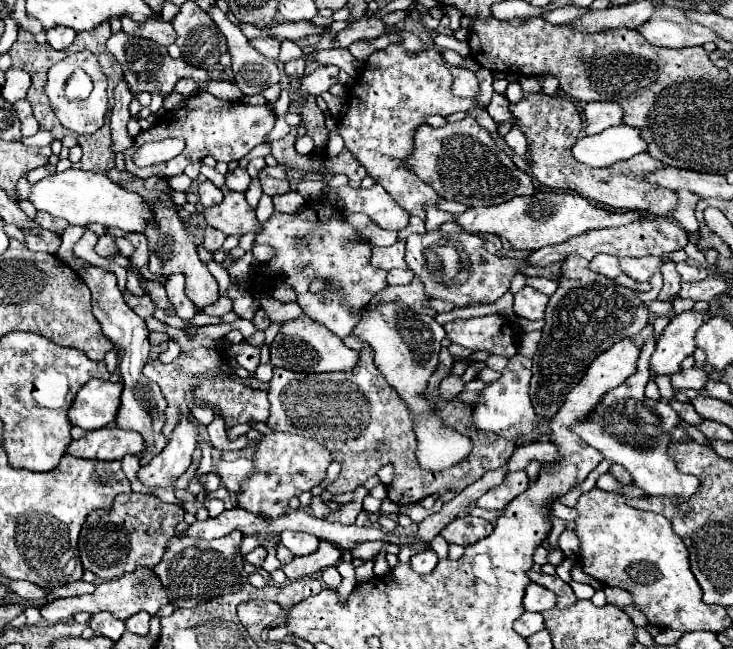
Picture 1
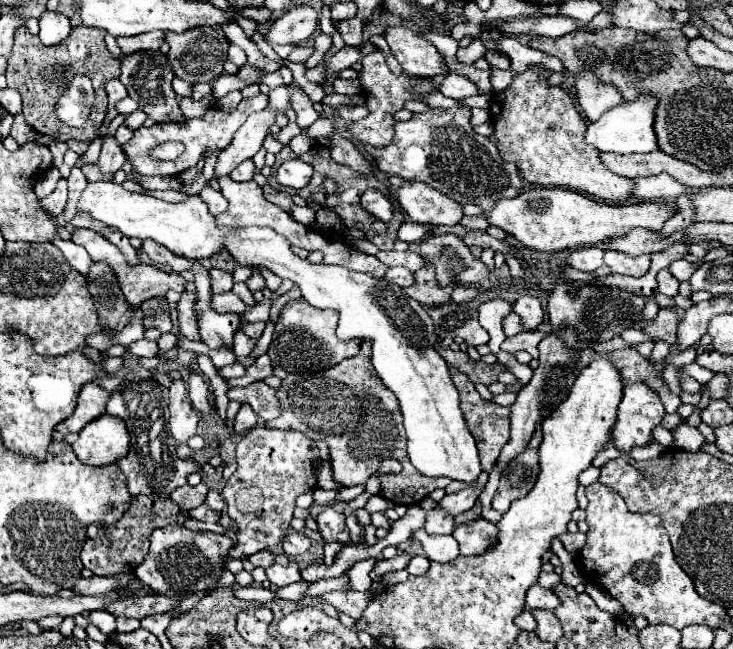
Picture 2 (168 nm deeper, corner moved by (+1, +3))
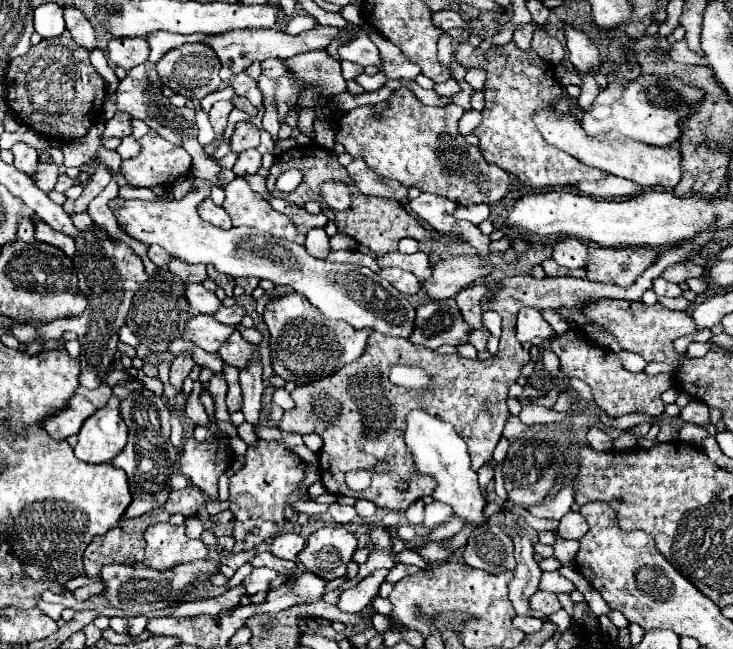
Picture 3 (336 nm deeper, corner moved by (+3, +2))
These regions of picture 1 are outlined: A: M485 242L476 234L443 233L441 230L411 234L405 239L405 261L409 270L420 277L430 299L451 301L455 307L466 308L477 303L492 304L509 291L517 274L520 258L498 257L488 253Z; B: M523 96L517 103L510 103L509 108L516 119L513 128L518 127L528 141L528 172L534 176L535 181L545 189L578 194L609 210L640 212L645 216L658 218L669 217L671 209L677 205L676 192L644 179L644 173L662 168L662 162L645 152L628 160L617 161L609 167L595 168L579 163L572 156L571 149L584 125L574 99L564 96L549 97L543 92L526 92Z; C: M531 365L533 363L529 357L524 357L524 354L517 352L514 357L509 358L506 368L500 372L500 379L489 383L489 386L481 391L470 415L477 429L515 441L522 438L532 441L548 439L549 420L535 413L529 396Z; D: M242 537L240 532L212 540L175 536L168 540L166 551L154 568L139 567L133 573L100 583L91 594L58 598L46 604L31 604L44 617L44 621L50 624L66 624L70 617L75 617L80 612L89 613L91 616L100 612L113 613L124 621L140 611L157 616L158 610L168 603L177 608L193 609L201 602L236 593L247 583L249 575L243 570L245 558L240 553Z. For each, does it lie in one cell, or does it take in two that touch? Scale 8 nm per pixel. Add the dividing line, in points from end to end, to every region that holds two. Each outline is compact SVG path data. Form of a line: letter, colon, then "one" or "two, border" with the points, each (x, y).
A: one
B: one
C: one
D: two, border (152, 568), (151, 570), (163, 587), (169, 602)

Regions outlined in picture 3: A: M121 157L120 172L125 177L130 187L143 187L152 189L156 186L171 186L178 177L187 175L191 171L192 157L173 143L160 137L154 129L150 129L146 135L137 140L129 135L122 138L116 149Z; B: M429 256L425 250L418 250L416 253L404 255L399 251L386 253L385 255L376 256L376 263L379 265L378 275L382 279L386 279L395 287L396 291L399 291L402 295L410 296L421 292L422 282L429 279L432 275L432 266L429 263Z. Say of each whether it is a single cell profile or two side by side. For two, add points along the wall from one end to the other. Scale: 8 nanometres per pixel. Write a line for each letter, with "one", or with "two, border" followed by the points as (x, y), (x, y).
A: two, border (139, 140), (140, 151), (138, 154), (135, 157), (122, 160)
B: two, border (380, 268), (396, 266), (410, 272), (420, 283)

